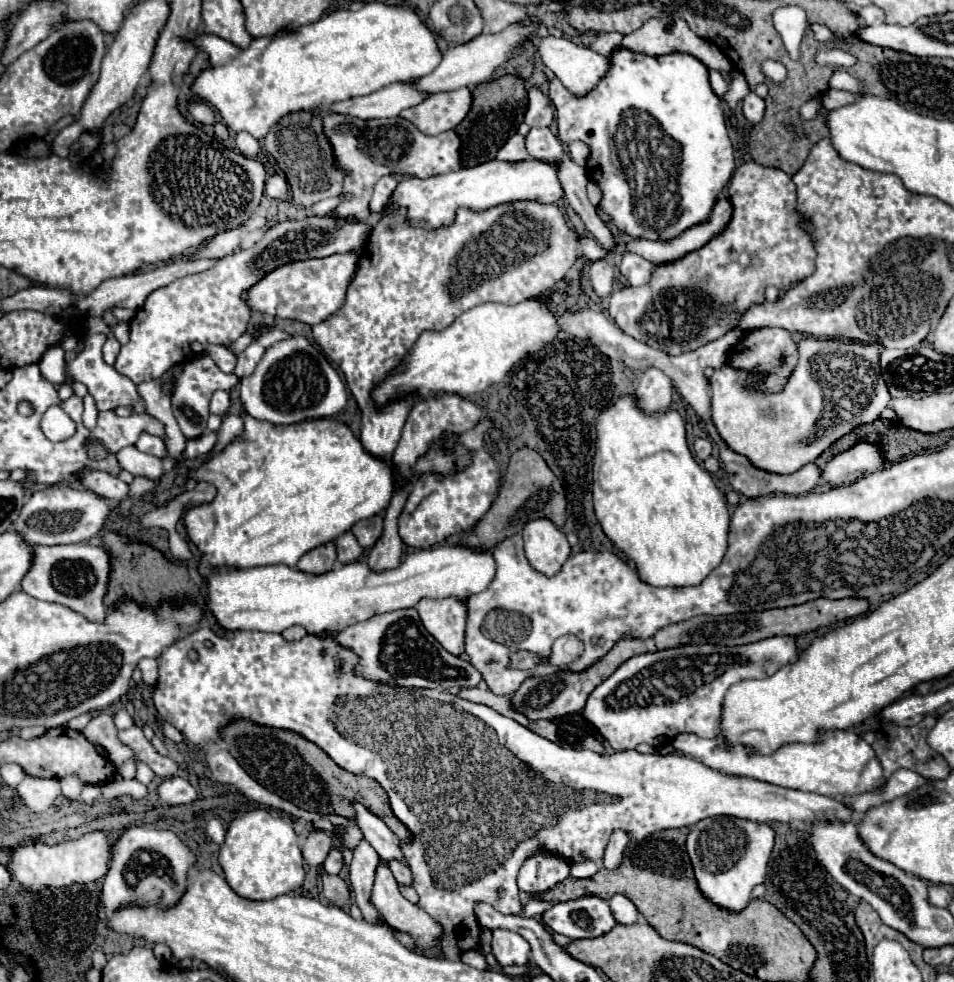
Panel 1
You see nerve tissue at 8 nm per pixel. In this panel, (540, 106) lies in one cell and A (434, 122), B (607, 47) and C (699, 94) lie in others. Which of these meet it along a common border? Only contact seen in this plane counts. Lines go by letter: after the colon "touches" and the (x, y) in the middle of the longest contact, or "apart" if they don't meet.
A: apart
B: apart
C: touches (554, 106)

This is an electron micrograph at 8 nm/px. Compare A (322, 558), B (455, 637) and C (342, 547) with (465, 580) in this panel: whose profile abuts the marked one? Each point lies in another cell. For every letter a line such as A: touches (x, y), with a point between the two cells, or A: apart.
A: touches (316, 575)
B: touches (440, 597)
C: touches (349, 562)

